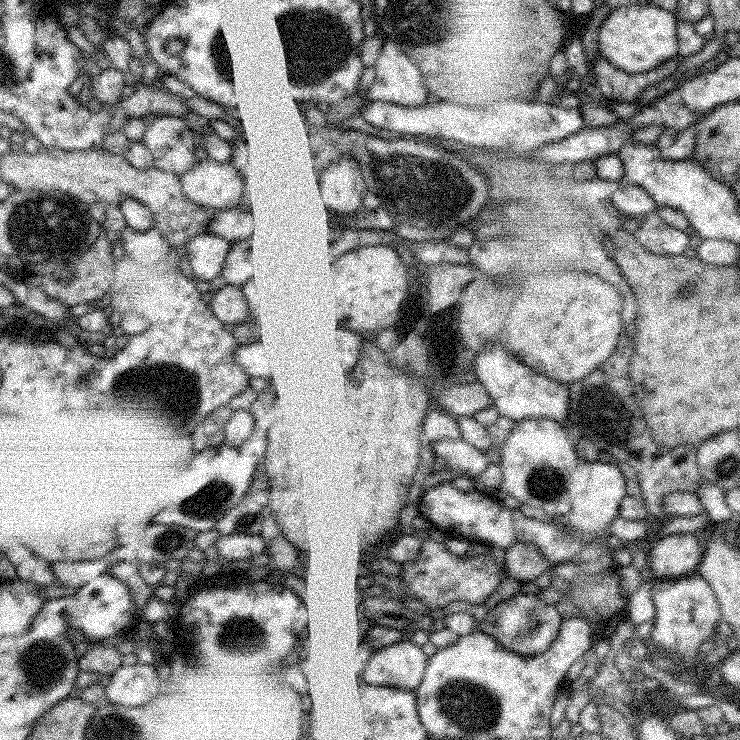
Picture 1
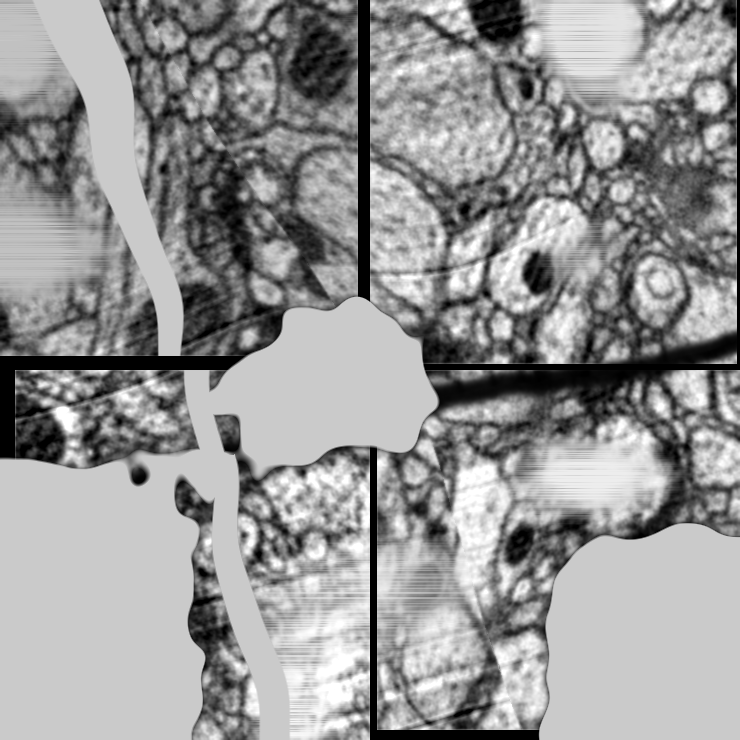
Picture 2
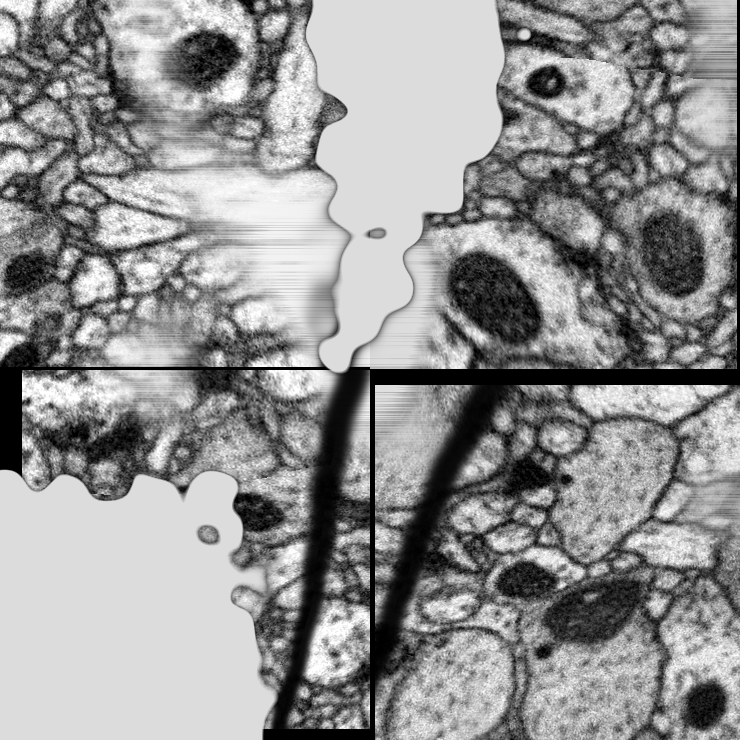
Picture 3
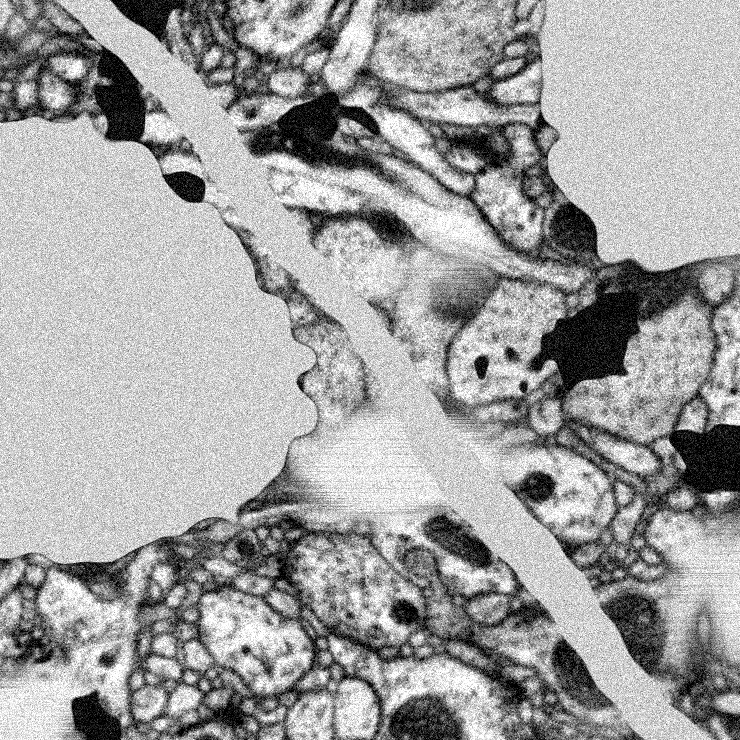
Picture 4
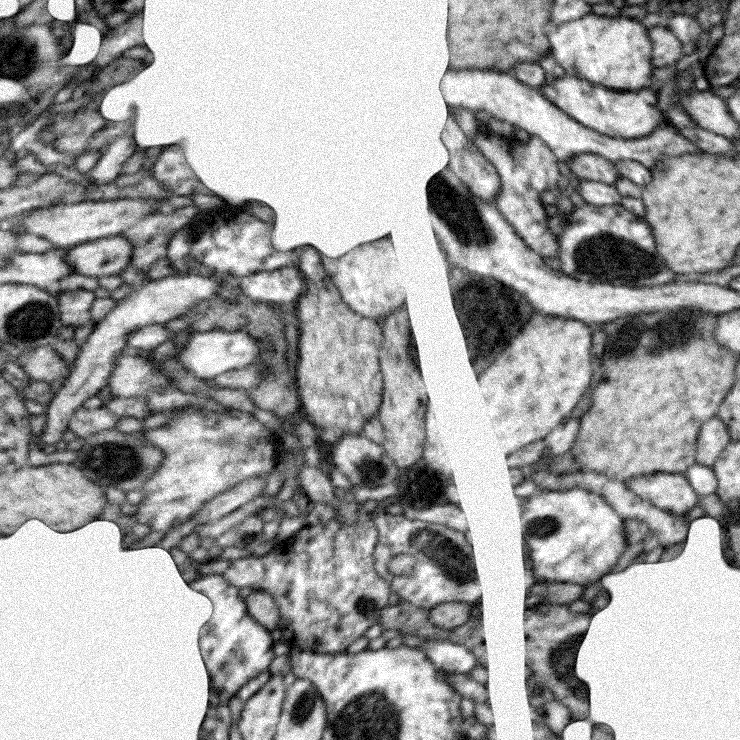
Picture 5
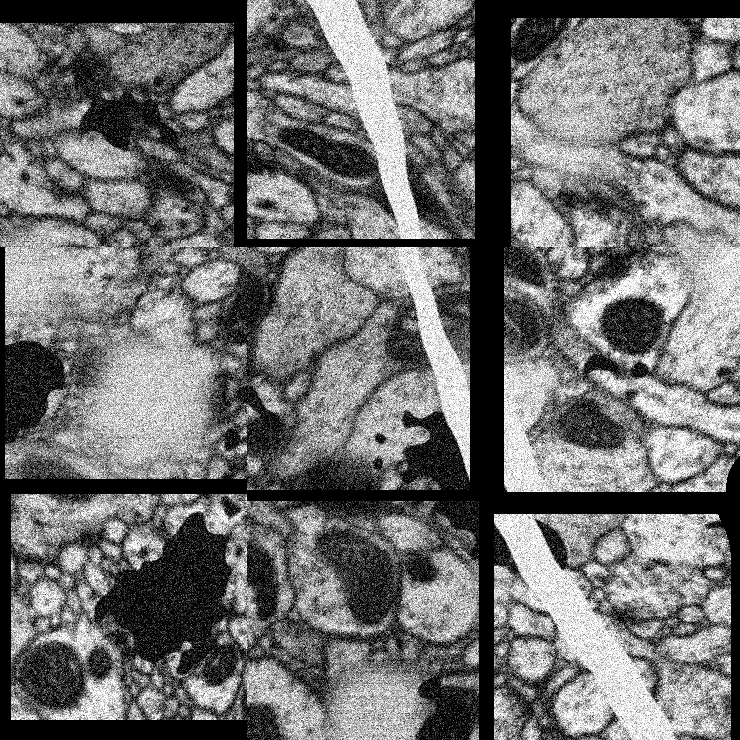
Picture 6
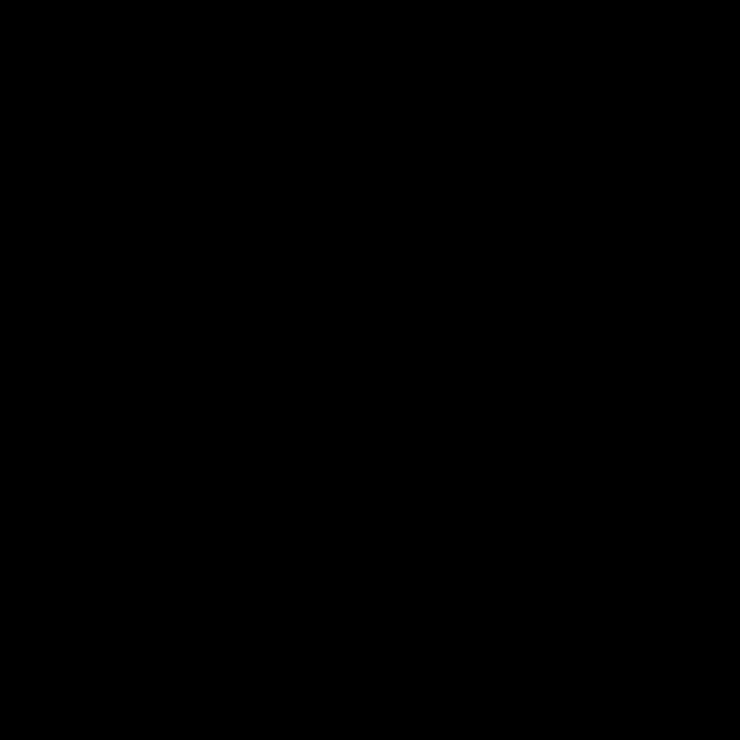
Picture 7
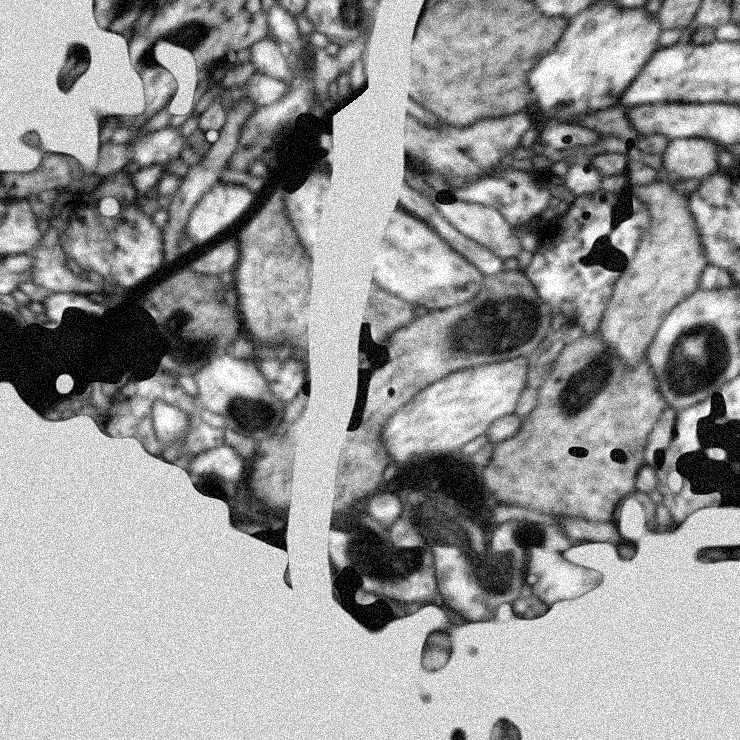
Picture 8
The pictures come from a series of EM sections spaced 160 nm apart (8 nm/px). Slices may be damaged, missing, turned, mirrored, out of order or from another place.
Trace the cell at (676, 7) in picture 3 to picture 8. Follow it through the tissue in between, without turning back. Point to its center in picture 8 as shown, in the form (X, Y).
(661, 438)

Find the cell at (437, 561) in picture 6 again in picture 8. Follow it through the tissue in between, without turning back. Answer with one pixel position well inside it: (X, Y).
(576, 571)

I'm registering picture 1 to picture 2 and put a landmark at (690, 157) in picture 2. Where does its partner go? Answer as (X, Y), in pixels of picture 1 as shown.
(667, 660)

